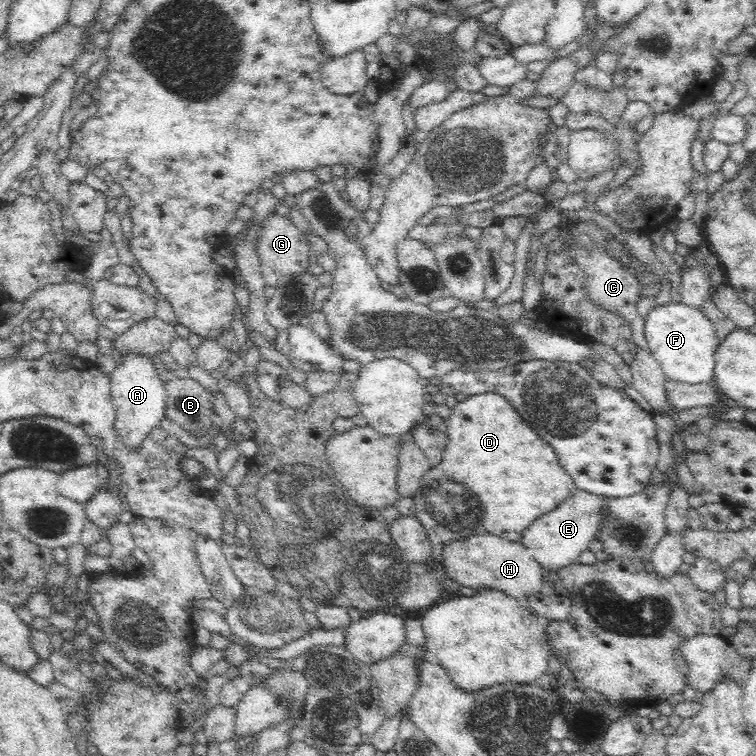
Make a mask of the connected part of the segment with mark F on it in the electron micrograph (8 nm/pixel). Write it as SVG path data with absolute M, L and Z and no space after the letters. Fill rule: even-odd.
M680 302L656 305L644 318L648 351L660 365L665 379L688 385L709 383L713 378L714 352L720 343L712 322L701 310Z

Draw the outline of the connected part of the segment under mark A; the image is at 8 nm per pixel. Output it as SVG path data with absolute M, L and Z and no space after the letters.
M130 353L123 356L123 362L117 364L114 374L110 375L111 404L115 411L112 430L116 433L117 442L127 450L140 450L144 440L160 426L165 418L167 393L165 384L157 378L154 365L148 355Z

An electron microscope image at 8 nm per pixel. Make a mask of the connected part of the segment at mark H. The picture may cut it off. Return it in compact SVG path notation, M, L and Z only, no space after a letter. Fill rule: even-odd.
M493 534L474 535L460 539L459 541L452 541L442 546L442 556L440 563L444 567L446 578L455 580L460 586L467 586L474 588L474 590L482 587L489 589L498 589L512 598L524 600L532 593L538 593L542 588L542 571L543 568L540 563L529 558L525 550L518 542L512 542Z

